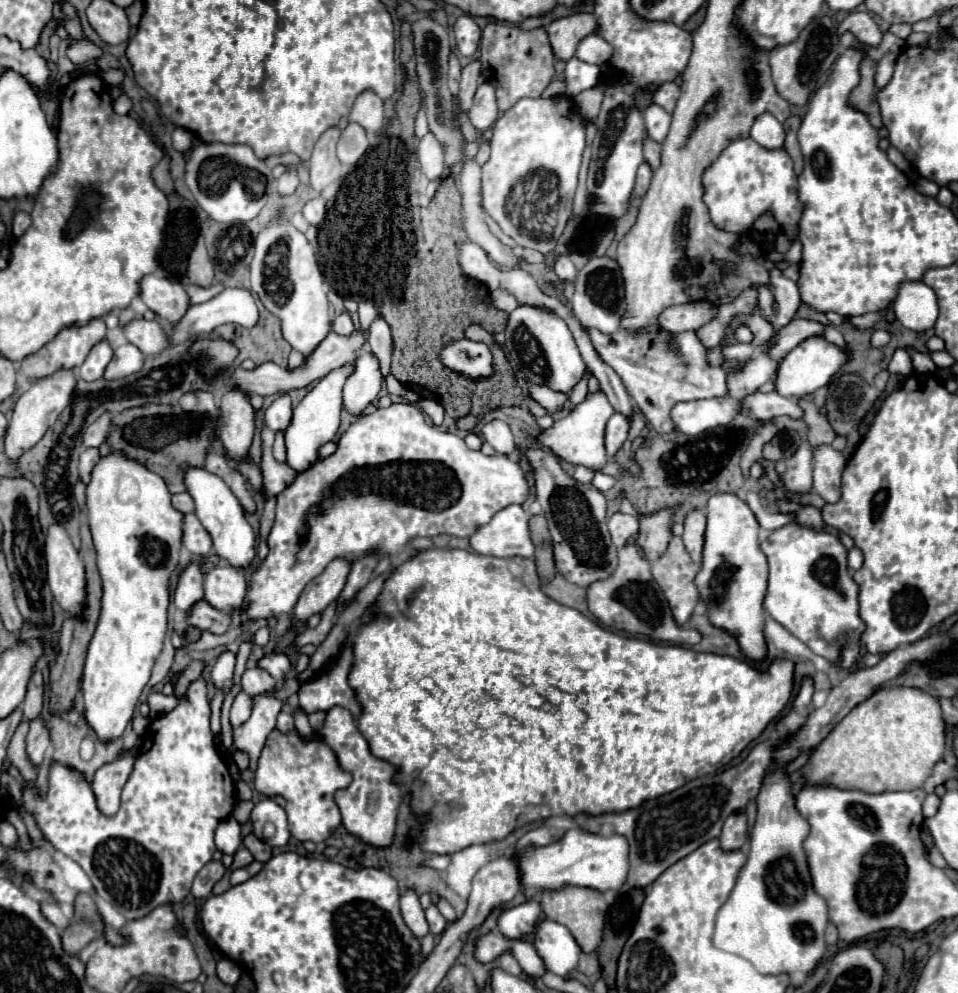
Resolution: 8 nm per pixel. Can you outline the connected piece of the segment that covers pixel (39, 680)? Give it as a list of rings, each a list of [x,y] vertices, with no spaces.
[[[37,670],[33,674],[33,680],[29,682],[27,688],[27,696],[23,702],[23,720],[33,720],[39,716],[41,708],[43,708],[43,692],[45,692],[45,682],[43,682],[43,674],[41,670]]]

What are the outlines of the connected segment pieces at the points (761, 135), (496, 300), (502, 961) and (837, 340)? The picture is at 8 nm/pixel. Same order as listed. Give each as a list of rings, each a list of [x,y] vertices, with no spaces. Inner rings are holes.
[[[769,112],[757,116],[755,124],[751,126],[749,136],[757,140],[765,148],[781,148],[785,142],[785,130],[783,124]]]
[[[503,288],[493,290],[491,292],[491,300],[493,300],[493,306],[499,308],[499,310],[503,310],[503,312],[513,312],[513,308],[519,306],[517,298],[513,294],[509,294],[507,290],[503,290]]]
[[[503,952],[501,956],[499,956],[499,966],[501,966],[501,970],[505,970],[507,974],[511,974],[511,976],[519,976],[523,970],[521,970],[521,966],[517,964],[517,960],[509,954],[509,952]]]
[[[827,324],[827,328],[825,328],[825,340],[831,342],[831,344],[835,344],[837,348],[843,348],[843,344],[845,344],[841,332],[835,326],[831,326],[831,324]]]

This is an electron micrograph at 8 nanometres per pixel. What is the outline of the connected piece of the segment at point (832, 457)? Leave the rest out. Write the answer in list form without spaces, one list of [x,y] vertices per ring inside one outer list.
[[[829,444],[813,448],[813,490],[825,502],[839,500],[843,468],[845,468],[843,452],[835,450]]]

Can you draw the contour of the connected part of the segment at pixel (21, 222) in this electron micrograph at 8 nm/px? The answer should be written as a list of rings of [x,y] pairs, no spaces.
[[[17,212],[13,220],[13,234],[21,236],[29,228],[29,224],[31,224],[31,216],[27,212]]]

